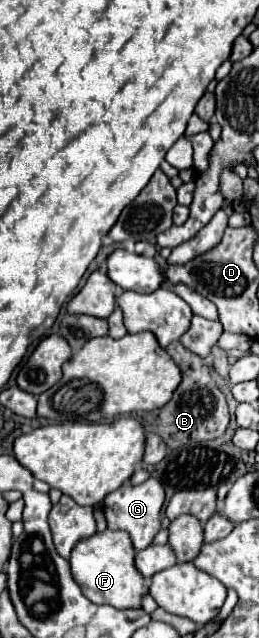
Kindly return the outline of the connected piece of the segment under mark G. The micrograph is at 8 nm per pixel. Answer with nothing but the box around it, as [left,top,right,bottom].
[103,478,165,550]

